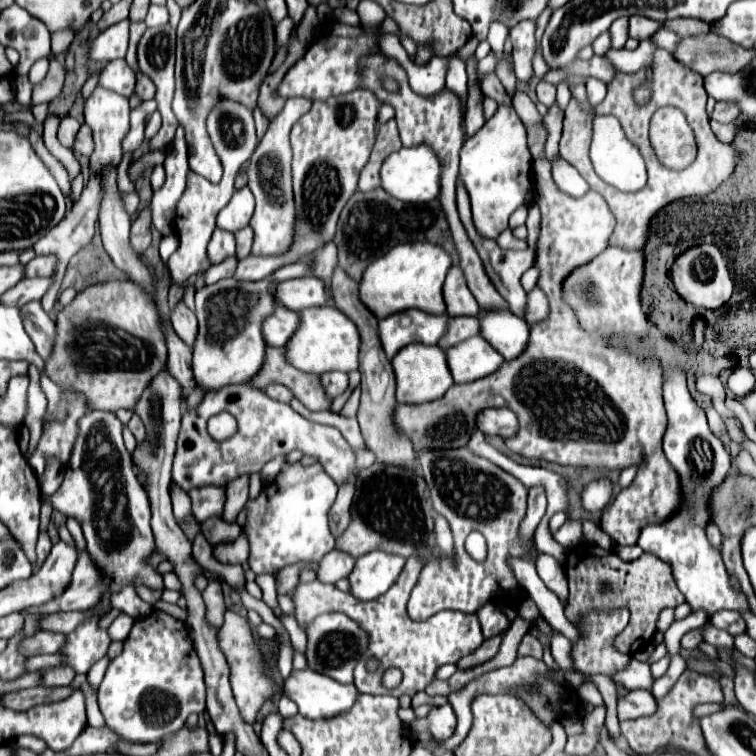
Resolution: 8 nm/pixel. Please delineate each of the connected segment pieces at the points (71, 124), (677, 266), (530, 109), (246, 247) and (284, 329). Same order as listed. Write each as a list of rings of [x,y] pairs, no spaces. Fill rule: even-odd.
[[[70,117],[70,119],[62,119],[62,125],[58,127],[58,141],[64,145],[64,147],[72,147],[72,143],[74,143],[74,135],[78,133],[78,129],[80,129],[80,123],[74,119],[74,117]]]
[[[696,245],[682,253],[672,265],[672,281],[676,285],[676,291],[686,301],[692,301],[694,305],[706,309],[720,309],[734,293],[734,279],[730,275],[726,259],[716,245]]]
[[[516,90],[514,94],[512,105],[527,129],[528,149],[530,149],[532,157],[540,159],[544,155],[544,145],[546,145],[546,137],[548,137],[544,117],[538,113],[538,109],[530,101],[530,97],[519,90]]]
[[[244,227],[244,229],[240,229],[240,231],[234,233],[238,259],[244,259],[244,257],[250,253],[250,249],[252,249],[252,235],[254,235],[254,233],[252,233],[252,227]]]
[[[280,305],[280,309],[276,309],[276,313],[264,321],[262,333],[264,333],[264,339],[268,345],[282,347],[282,345],[286,345],[288,337],[292,337],[292,333],[296,333],[298,327],[300,327],[300,313],[290,311],[284,305]]]

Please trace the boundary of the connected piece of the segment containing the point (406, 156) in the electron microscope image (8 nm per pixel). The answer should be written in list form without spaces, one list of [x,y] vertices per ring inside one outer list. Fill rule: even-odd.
[[[418,145],[418,147],[402,147],[400,151],[392,153],[380,171],[382,177],[382,189],[392,193],[392,197],[406,201],[406,203],[426,203],[438,197],[440,193],[440,177],[442,177],[442,165],[436,157],[436,151],[430,145]]]

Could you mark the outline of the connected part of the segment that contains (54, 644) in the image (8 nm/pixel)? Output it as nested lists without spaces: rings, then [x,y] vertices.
[[[38,631],[32,637],[26,637],[20,645],[18,645],[18,653],[24,657],[30,655],[40,655],[40,653],[56,653],[62,645],[64,645],[66,635],[60,633],[52,633],[52,631]]]

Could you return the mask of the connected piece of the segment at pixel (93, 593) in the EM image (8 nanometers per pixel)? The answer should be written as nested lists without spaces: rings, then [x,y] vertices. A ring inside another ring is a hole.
[[[80,553],[80,559],[74,567],[72,581],[64,589],[60,597],[52,597],[44,605],[38,607],[28,607],[24,613],[42,613],[42,615],[52,615],[60,611],[86,611],[96,605],[100,595],[106,591],[104,587],[104,577],[100,577],[98,569],[92,565],[88,553]]]

